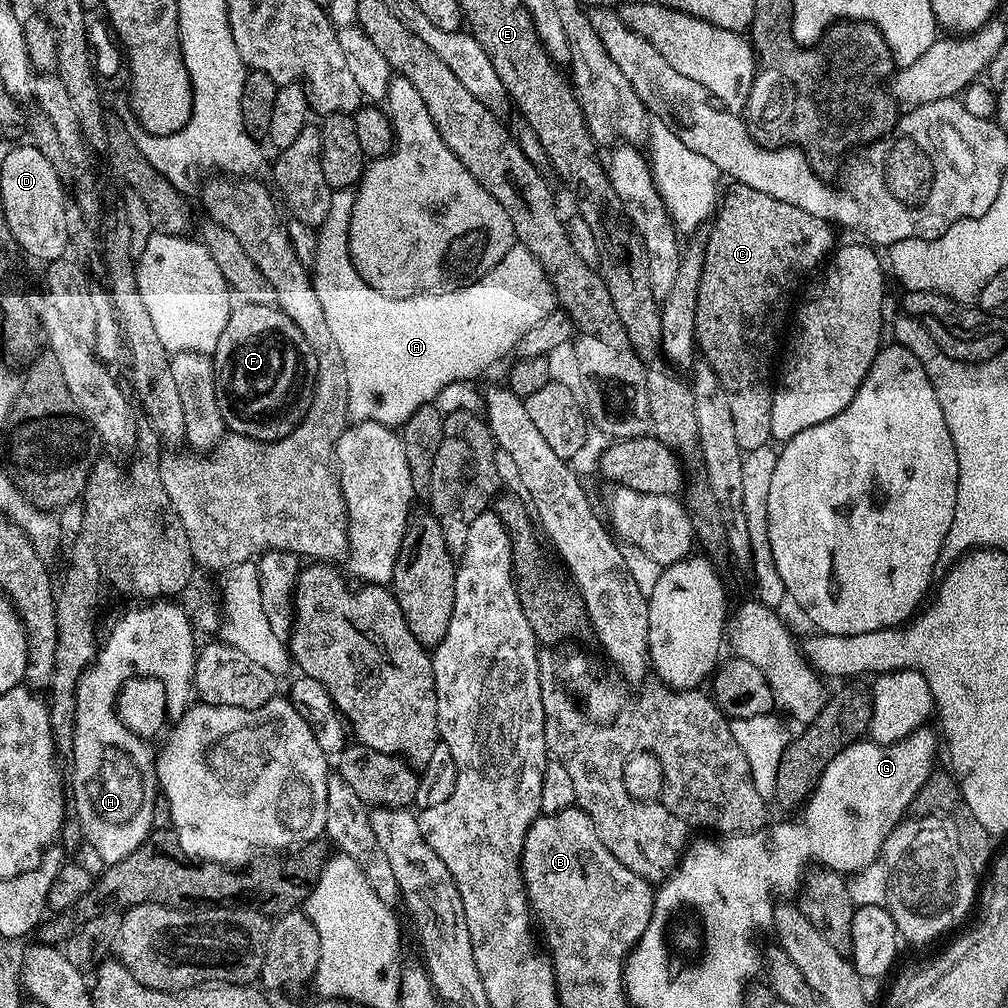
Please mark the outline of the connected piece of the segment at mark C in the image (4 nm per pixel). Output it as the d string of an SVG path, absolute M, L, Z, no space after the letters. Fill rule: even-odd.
M736 184L728 192L728 197L723 197L714 219L711 221L710 229L712 233L708 236L708 244L703 245L704 269L700 279L700 289L698 290L698 306L696 307L696 348L702 360L713 368L717 375L718 382L724 388L730 404L730 412L734 420L734 437L743 453L750 450L758 450L758 446L769 446L772 440L770 430L770 406L772 405L772 394L774 391L774 372L772 376L772 355L776 352L776 339L780 336L780 327L784 324L784 319L789 319L790 309L793 307L792 295L796 292L796 287L800 284L800 279L807 274L811 268L816 268L833 251L832 244L833 225L827 220L818 218L814 214L806 214L806 210L798 210L798 206L790 206L790 202L778 202L778 198L770 198L770 194L762 194L745 184Z

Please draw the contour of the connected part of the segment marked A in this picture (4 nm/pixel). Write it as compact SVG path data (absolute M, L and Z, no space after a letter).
M355 187L337 188L333 191L330 198L330 210L326 210L326 218L319 224L318 231L314 236L314 259L311 261L313 264L310 264L310 274L316 287L318 302L322 302L322 314L326 314L326 326L330 326L330 334L334 334L334 342L338 342L338 350L342 350L342 362L346 362L349 417L356 422L369 420L370 422L378 422L379 424L387 424L389 426L403 426L410 418L410 414L417 412L424 404L432 404L436 399L436 395L443 388L451 384L475 381L477 379L475 376L482 375L491 364L498 363L507 352L511 353L519 339L528 330L533 329L534 326L537 326L538 322L558 308L556 291L553 290L552 281L549 280L544 267L540 265L539 258L534 254L530 254L530 250L526 250L526 246L516 242L513 243L510 250L506 250L502 262L498 262L494 266L494 270L482 274L482 278L478 278L474 283L462 286L458 290L450 290L449 292L419 292L416 296L407 296L406 298L390 298L386 294L378 294L378 290L374 290L374 286L366 283L358 274L358 270L354 270L354 262L350 258L350 214L354 210L355 201Z

